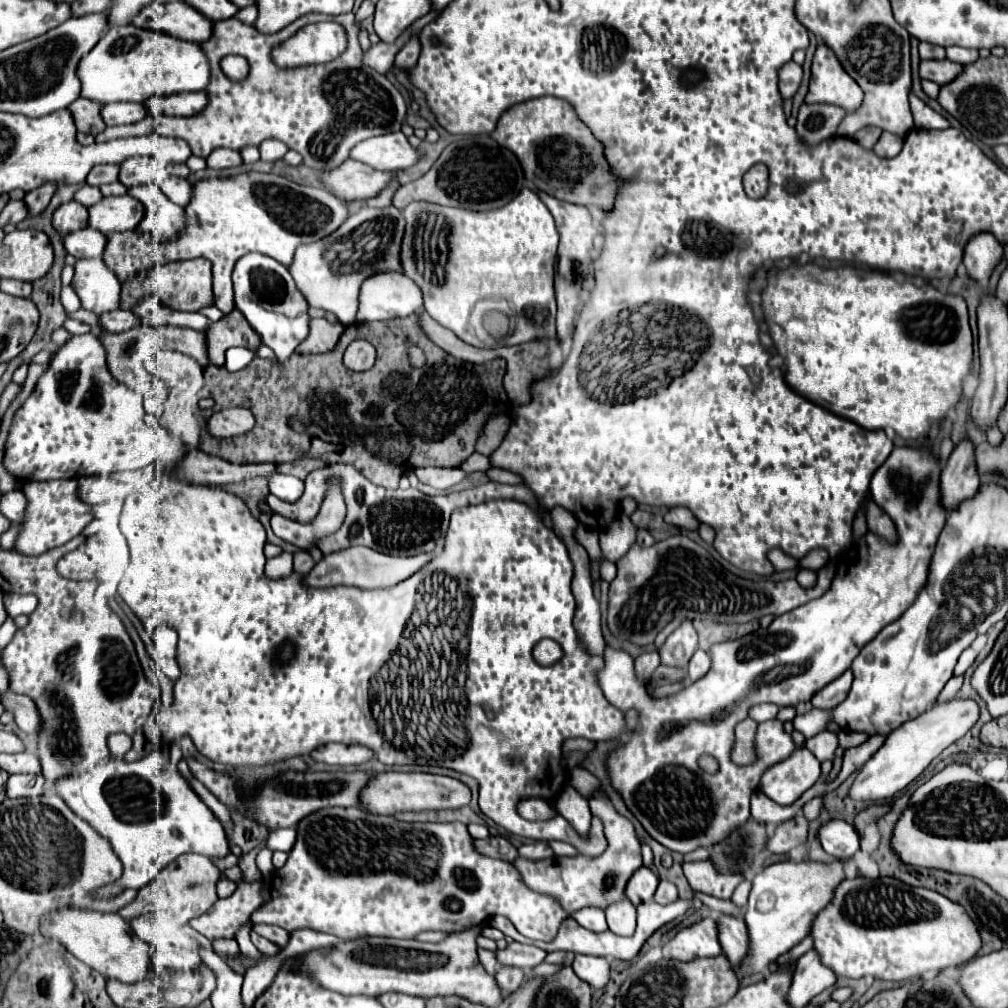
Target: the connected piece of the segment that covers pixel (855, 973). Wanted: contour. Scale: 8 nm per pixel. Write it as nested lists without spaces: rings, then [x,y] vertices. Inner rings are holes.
[[[856,877],[842,881],[830,905],[822,913],[818,913],[810,935],[814,937],[814,949],[820,953],[822,963],[834,969],[838,977],[852,979],[872,975],[886,981],[904,981],[928,971],[942,971],[946,967],[966,963],[974,959],[982,947],[978,927],[968,917],[962,905],[946,899],[936,891],[910,887],[894,877]]]

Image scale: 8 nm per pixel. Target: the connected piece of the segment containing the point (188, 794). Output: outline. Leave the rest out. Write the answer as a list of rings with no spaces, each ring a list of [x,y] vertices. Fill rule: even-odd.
[[[116,737],[108,739],[112,757],[100,769],[56,781],[56,791],[66,805],[108,839],[122,861],[122,877],[102,889],[102,895],[108,897],[118,893],[118,889],[148,885],[168,863],[184,853],[198,853],[208,859],[226,857],[230,849],[222,823],[180,775],[176,765],[170,763],[168,753],[154,749],[150,755],[128,763],[122,759],[124,751],[116,749]]]

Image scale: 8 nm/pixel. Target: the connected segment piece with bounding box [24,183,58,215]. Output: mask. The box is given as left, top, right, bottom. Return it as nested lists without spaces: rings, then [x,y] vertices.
[[[46,183],[46,185],[42,185],[42,187],[34,189],[34,191],[28,191],[24,201],[26,201],[28,209],[30,209],[30,215],[40,213],[40,209],[46,209],[46,205],[50,203],[52,195],[56,193],[56,189],[58,189],[56,183]]]

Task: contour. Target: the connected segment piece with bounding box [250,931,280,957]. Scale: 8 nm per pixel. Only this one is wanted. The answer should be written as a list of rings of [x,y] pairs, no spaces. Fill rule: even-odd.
[[[250,933],[250,937],[252,937],[252,943],[266,955],[266,957],[270,957],[270,955],[276,955],[278,951],[280,951],[280,947],[276,947],[274,943],[270,943],[270,941],[266,941],[264,937],[260,937],[258,933]]]

